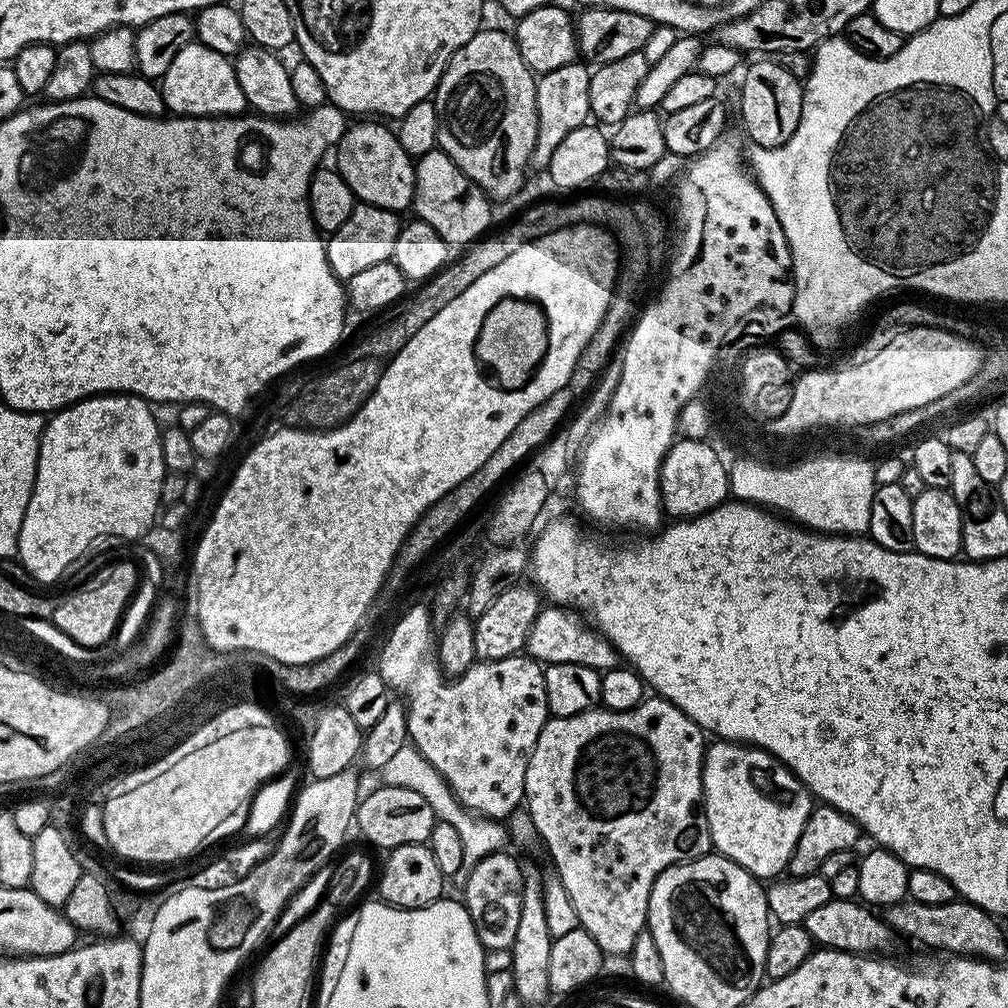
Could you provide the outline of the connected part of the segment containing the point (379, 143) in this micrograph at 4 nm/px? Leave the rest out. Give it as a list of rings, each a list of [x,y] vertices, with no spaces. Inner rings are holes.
[[[376,123],[380,124],[356,124],[353,128],[352,125],[345,127],[344,135],[334,145],[334,153],[336,152],[334,167],[346,182],[346,186],[350,186],[357,201],[373,204],[397,214],[404,214],[407,208],[409,211],[413,207],[416,199],[416,165],[413,157],[408,156],[406,150],[402,150],[395,131],[384,125],[387,123]]]

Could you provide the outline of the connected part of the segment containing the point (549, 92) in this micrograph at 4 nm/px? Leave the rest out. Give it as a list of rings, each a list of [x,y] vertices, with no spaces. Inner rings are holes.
[[[573,62],[558,66],[558,70],[543,73],[536,81],[536,105],[538,106],[538,138],[532,151],[531,167],[547,169],[554,150],[570,130],[589,123],[590,68],[587,63]],[[588,67],[588,68],[587,68]]]

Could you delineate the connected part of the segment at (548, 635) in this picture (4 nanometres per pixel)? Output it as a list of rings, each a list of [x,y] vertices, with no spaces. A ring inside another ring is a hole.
[[[568,606],[541,607],[538,618],[534,618],[534,626],[530,626],[526,652],[542,666],[570,662],[578,666],[607,670],[621,663],[620,653],[615,646],[601,636],[591,623],[586,622],[579,611]]]

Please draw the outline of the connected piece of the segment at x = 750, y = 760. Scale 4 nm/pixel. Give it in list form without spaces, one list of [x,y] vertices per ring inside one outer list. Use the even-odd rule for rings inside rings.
[[[717,739],[712,743],[709,743],[704,750],[704,816],[708,820],[708,832],[712,836],[712,848],[719,855],[725,856],[727,860],[732,860],[738,866],[745,868],[752,876],[764,882],[771,881],[773,878],[779,877],[787,869],[788,859],[792,857],[794,846],[802,834],[802,826],[806,826],[806,818],[813,810],[813,797],[810,795],[808,789],[804,787],[803,782],[785,764],[775,760],[769,752],[764,752],[760,748],[754,748],[747,744],[731,740]]]

